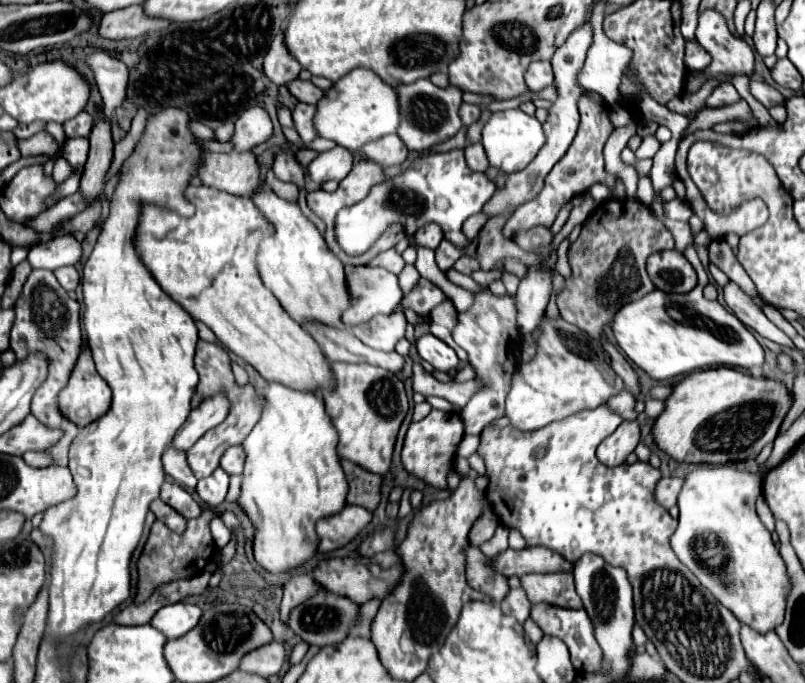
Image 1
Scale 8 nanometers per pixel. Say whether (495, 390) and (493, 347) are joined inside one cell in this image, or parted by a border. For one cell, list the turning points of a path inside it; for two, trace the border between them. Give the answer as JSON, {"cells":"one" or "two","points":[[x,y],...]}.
{"cells":"one","points":[[493,369]]}

